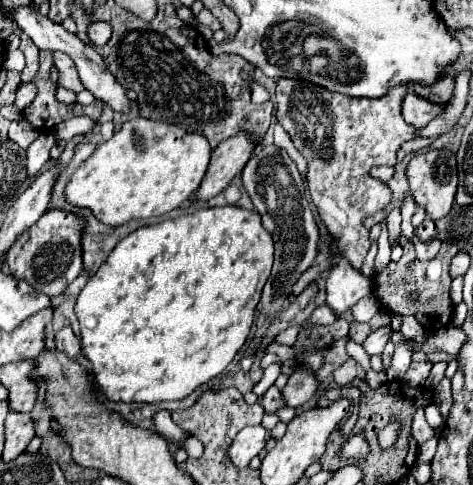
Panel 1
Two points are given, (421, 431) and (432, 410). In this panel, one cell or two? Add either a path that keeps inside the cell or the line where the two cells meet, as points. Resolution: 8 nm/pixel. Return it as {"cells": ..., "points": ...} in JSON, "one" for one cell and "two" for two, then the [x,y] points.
{"cells":"two","points":[[424,408],[428,424],[430,425],[430,427],[432,427],[432,430],[436,432]]}

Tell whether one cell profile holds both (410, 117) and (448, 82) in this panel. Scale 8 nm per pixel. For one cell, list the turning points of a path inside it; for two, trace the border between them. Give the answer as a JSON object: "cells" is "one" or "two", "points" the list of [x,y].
{"cells":"two","points":[[409,90],[417,93],[419,97],[423,97],[424,100],[440,107],[441,111]]}

